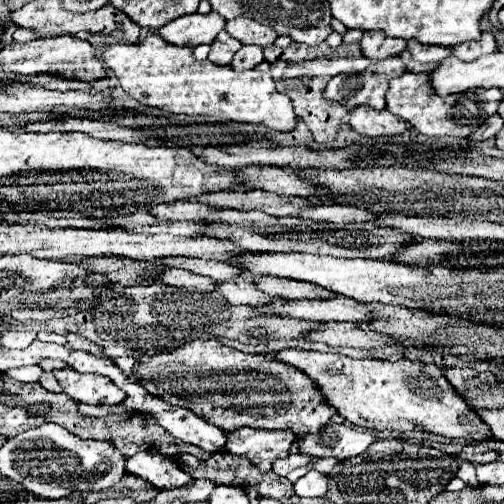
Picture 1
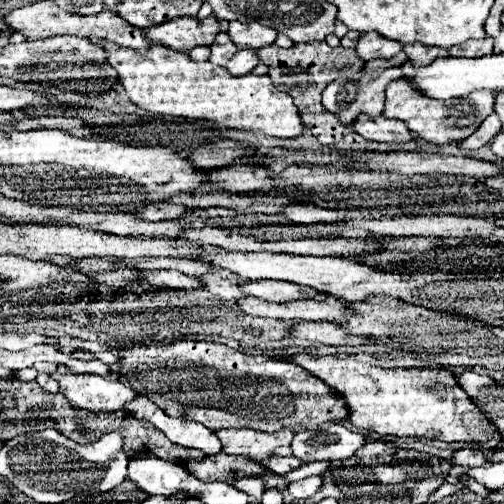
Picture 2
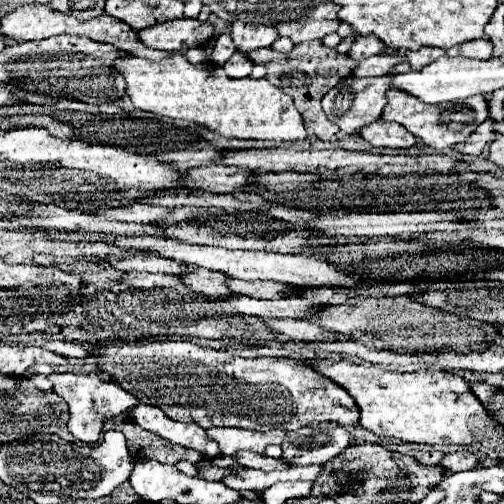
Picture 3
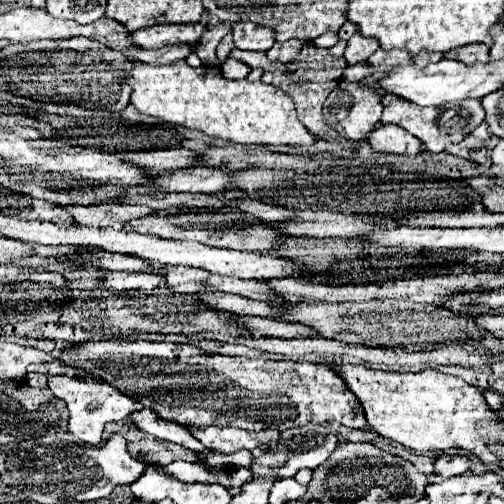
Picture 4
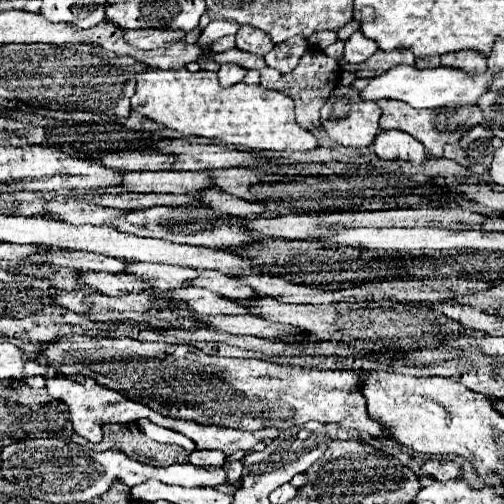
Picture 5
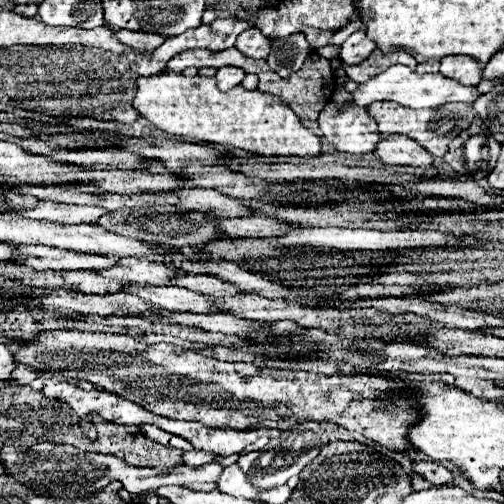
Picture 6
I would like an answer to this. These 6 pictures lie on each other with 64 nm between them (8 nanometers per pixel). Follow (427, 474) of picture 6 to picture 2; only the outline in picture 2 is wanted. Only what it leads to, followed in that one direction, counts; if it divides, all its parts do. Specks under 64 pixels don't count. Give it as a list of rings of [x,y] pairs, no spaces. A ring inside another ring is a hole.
[[[464,448],[464,450],[454,452],[452,462],[460,464],[460,466],[470,466],[472,468],[472,466],[484,466],[484,464],[488,464],[488,458],[482,454],[482,450]]]

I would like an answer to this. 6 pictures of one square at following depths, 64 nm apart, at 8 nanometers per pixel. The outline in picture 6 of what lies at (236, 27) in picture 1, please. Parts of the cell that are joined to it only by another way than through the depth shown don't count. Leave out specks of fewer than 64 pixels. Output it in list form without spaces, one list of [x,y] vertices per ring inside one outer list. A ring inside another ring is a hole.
[[[248,28],[242,34],[238,34],[236,48],[248,58],[262,58],[264,60],[272,48],[272,42],[258,28]]]

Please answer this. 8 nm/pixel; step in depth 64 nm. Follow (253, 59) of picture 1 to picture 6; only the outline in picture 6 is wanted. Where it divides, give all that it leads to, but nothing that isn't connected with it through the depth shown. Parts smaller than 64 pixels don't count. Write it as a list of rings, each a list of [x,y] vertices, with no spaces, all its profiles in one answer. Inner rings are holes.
[[[224,66],[224,68],[220,68],[220,70],[216,72],[216,82],[218,82],[218,88],[226,92],[226,90],[230,90],[232,86],[238,86],[244,76],[246,76],[246,74],[244,74],[240,68],[236,68],[236,66]]]

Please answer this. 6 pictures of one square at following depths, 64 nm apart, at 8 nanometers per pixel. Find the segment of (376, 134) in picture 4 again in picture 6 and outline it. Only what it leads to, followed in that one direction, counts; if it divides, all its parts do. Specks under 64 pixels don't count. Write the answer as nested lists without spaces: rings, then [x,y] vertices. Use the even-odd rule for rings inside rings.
[[[388,136],[376,144],[376,154],[384,164],[406,164],[428,168],[432,164],[432,154],[424,152],[420,144],[408,140],[408,136]]]

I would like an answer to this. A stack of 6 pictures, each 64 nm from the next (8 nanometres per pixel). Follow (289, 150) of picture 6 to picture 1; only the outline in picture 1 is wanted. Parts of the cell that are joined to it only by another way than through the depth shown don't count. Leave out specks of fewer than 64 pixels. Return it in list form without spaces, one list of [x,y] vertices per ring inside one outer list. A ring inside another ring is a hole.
[[[158,34],[148,36],[148,40],[138,42],[138,44],[106,44],[102,48],[102,60],[106,66],[114,72],[118,78],[120,86],[136,98],[144,106],[158,106],[160,110],[166,112],[176,112],[176,114],[192,114],[192,116],[218,116],[224,122],[236,120],[236,122],[254,122],[254,124],[266,124],[268,128],[288,132],[296,126],[296,114],[294,108],[288,100],[286,94],[280,94],[274,86],[274,80],[267,72],[262,72],[256,68],[236,72],[228,64],[218,66],[208,60],[198,62],[194,58],[192,48],[188,46],[176,46],[176,44],[166,44],[166,40]]]

